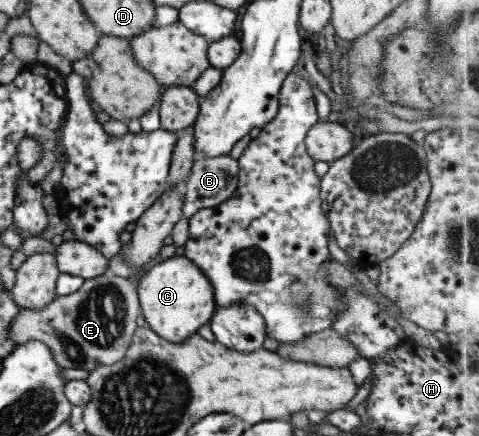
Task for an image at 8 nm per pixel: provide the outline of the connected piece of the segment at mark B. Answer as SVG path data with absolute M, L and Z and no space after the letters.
M227 154L195 159L183 183L181 217L225 201L236 189L237 172L237 160Z

